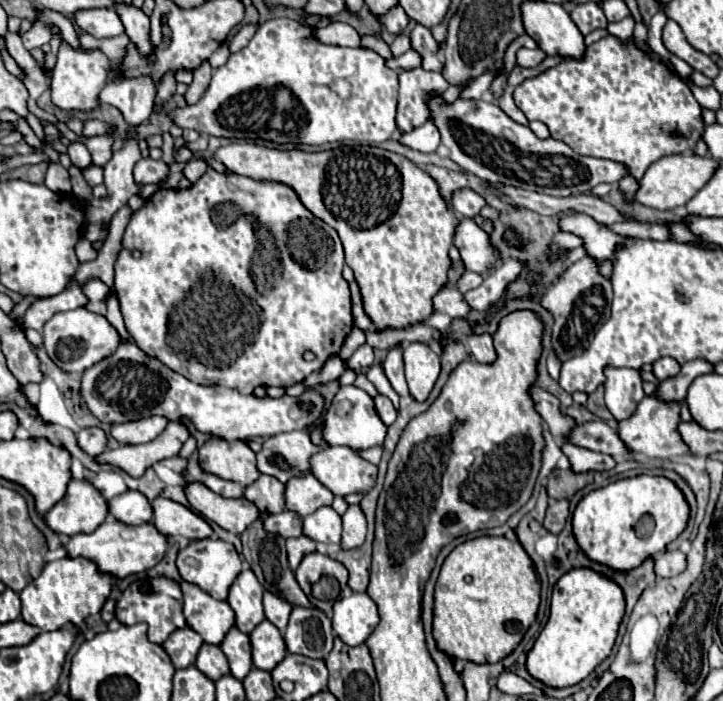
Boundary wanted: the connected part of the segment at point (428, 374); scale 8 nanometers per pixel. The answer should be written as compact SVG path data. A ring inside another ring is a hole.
M409 343L403 351L403 359L409 391L419 403L423 403L439 377L439 355L427 343Z

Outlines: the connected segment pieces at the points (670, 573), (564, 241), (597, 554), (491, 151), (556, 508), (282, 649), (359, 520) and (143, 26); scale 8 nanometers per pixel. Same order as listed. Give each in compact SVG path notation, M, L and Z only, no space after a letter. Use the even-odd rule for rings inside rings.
M663 551L655 557L655 573L659 577L675 577L685 571L687 567L687 555L681 551Z
M561 231L561 233L557 233L557 237L553 239L553 253L557 253L559 249L575 249L575 247L579 247L583 243L583 239L579 237L579 235L575 235L575 233L567 233L567 231Z
M639 475L619 479L585 495L573 513L573 533L591 561L627 573L675 541L685 529L687 519L689 505L673 481Z
M441 97L431 99L431 117L441 133L443 145L451 151L451 159L465 171L477 175L485 181L499 181L509 183L521 189L531 189L537 193L553 195L553 197L567 197L567 195L581 195L585 191L591 191L599 183L617 183L627 171L623 165L607 159L597 157L583 157L577 155L567 143L557 141L553 137L539 139L529 127L515 123L511 117L507 117L501 107L493 101L465 101L457 99L451 105L445 105Z
M567 499L551 501L549 509L547 509L547 515L545 515L545 529L559 535L567 517L569 517L569 501Z
M261 621L251 633L253 645L253 665L263 671L273 671L277 663L287 655L287 645L283 641L281 631L271 621Z
M349 505L343 515L343 549L353 549L363 545L367 533L367 519L361 505Z
M113 3L113 11L119 15L125 33L129 35L129 39L139 47L139 51L143 55L149 55L151 45L147 41L149 37L149 17L143 13L143 9L135 7L133 3Z

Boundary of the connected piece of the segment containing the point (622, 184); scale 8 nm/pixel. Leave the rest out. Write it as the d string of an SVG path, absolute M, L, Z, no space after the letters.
M625 175L617 185L619 185L619 193L621 193L627 201L635 201L635 193L637 193L637 189L639 189L639 183L637 183L631 175Z

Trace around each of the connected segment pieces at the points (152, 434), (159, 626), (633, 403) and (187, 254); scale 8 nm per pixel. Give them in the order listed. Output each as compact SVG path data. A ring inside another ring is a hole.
M151 415L151 417L143 417L139 421L127 421L127 423L117 423L111 427L111 435L119 441L119 443L127 443L127 445L137 445L137 443L149 443L153 441L165 427L167 427L167 419L159 417L159 415Z
M151 579L149 583L133 581L121 595L115 607L117 619L123 625L135 625L135 623L147 623L149 625L149 641L153 643L163 643L173 631L186 626L186 619L183 615L183 601L181 593L175 591L171 581L167 579Z
M607 367L605 375L605 405L617 421L625 421L637 411L639 401L645 397L639 371Z
M209 169L195 185L191 185L185 191L173 191L173 189L159 189L153 197L147 199L147 203L131 215L131 221L123 235L123 247L115 261L115 293L121 303L121 315L125 321L127 331L135 339L137 347L143 349L147 355L159 359L175 373L199 383L199 385L227 385L231 389L239 389L239 393L251 393L257 385L275 385L275 387L289 387L297 381L303 381L309 373L319 369L323 361L329 355L339 353L345 337L353 329L353 315L351 315L351 291L349 283L343 279L343 265L345 255L341 247L341 239L333 227L329 227L325 221L317 219L311 211L305 209L305 205L297 199L297 195L291 197L291 189L287 185L271 185L263 181L255 181L249 177L240 175L221 175L215 169ZM213 273L223 273L231 285L219 281ZM311 351L315 355L313 361L305 361L303 355Z

